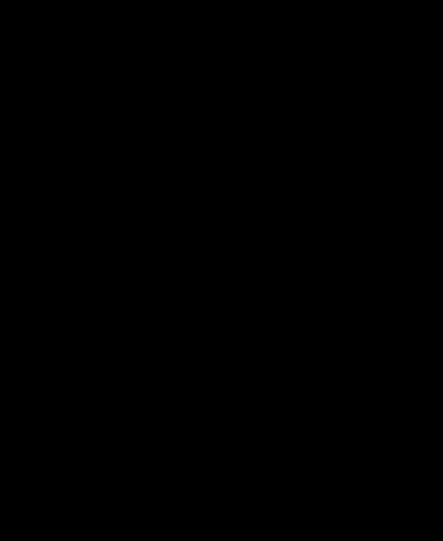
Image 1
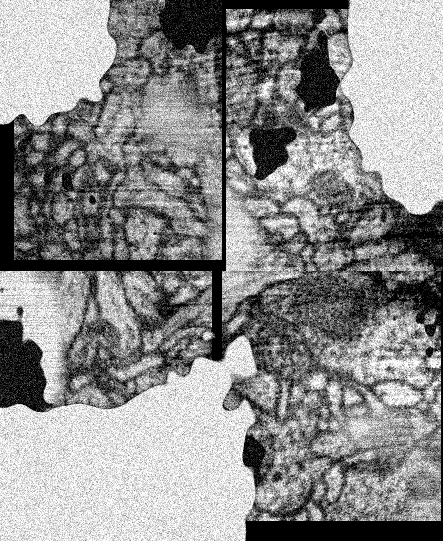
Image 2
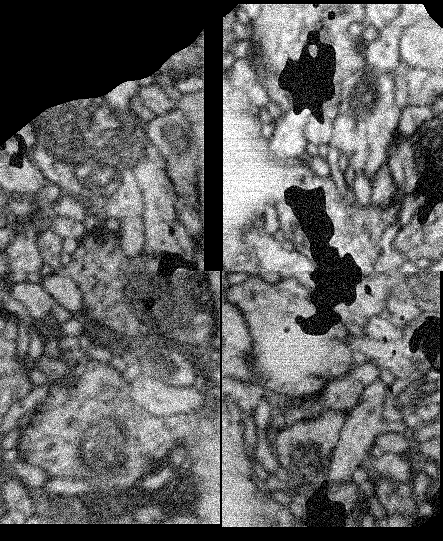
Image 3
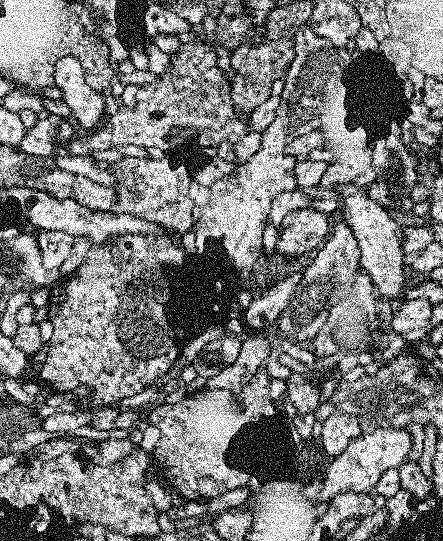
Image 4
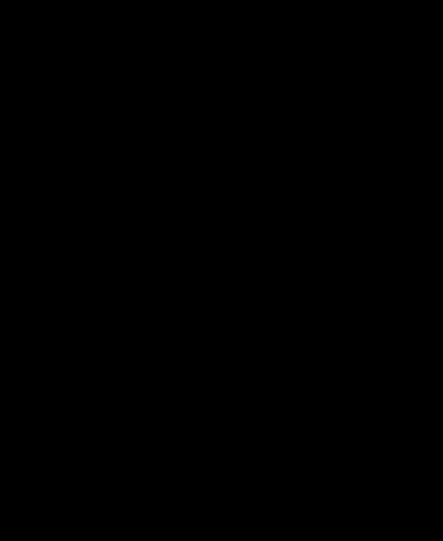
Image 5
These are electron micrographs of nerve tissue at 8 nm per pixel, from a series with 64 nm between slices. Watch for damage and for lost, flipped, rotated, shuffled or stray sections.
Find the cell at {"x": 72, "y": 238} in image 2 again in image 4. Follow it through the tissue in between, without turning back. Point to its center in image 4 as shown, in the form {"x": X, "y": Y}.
{"x": 382, "y": 240}

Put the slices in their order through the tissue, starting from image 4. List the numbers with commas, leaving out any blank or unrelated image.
4, 3, 2

